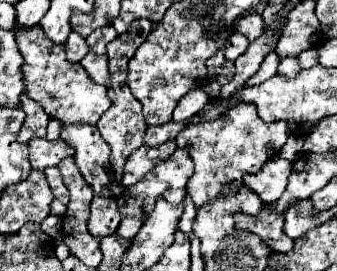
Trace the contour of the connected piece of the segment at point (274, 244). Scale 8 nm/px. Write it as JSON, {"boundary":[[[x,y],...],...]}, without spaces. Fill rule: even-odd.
{"boundary":[[[264,204],[258,216],[238,214],[234,218],[238,230],[254,232],[274,252],[290,252],[294,248],[294,240],[284,232],[284,214],[278,216],[278,212],[274,212],[270,206]]]}

